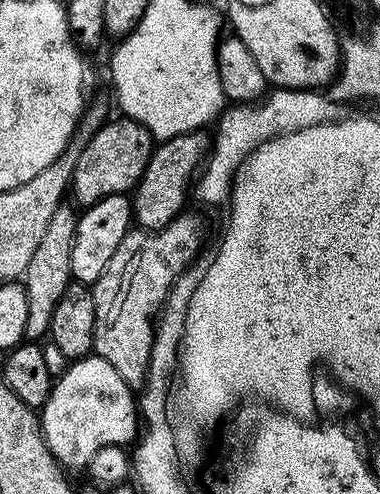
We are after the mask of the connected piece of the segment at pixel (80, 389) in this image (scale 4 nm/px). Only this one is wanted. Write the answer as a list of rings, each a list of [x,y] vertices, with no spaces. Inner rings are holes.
[[[96,353],[86,355],[84,359],[72,360],[66,367],[69,368],[62,375],[56,376],[51,393],[47,397],[44,407],[40,408],[41,432],[51,453],[57,458],[57,462],[61,464],[62,468],[81,467],[81,469],[85,469],[88,468],[89,462],[95,453],[99,452],[99,449],[103,449],[105,446],[124,448],[128,445],[127,443],[132,444],[138,438],[139,403],[135,398],[134,388],[125,383],[123,377],[119,377],[119,373],[115,373],[113,366],[107,365],[107,361],[103,361],[103,357],[99,357]]]

